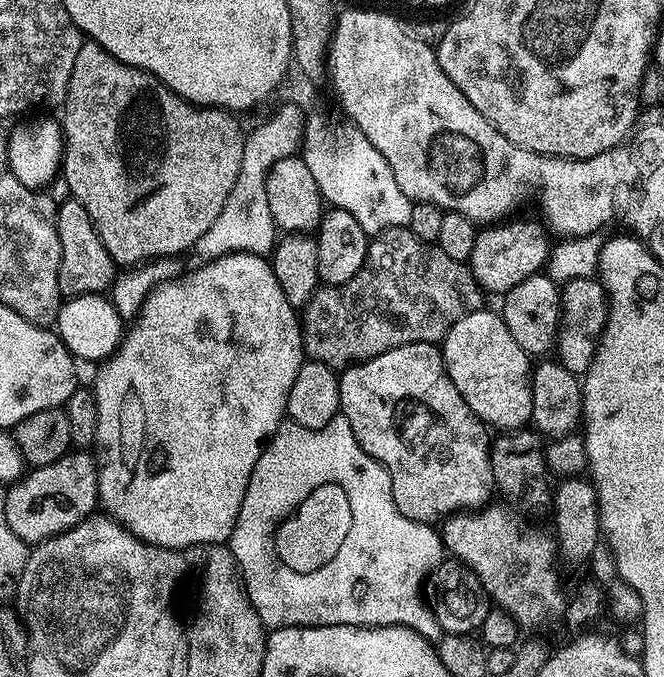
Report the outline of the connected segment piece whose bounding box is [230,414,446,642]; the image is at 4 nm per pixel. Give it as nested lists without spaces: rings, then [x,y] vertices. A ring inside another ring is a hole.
[[[342,414],[336,415],[328,425],[318,430],[304,429],[293,422],[285,422],[272,435],[272,439],[260,449],[260,457],[250,474],[238,518],[234,522],[230,547],[232,557],[236,560],[237,569],[242,577],[244,592],[254,606],[258,618],[265,629],[289,628],[298,625],[300,628],[310,626],[334,626],[349,624],[359,628],[405,628],[423,636],[429,642],[439,641],[442,633],[431,607],[420,597],[420,580],[428,576],[431,568],[439,569],[445,563],[446,549],[439,531],[431,523],[406,518],[394,506],[394,494],[390,486],[390,474],[354,438],[350,422]],[[348,474],[348,492],[352,496],[354,510],[354,528],[352,536],[338,540],[338,558],[336,562],[336,582],[314,582],[310,578],[308,590],[304,596],[290,596],[290,590],[282,592],[278,586],[270,584],[270,574],[274,574],[274,552],[270,544],[270,532],[278,520],[278,514],[284,514],[290,504],[296,502],[296,478],[308,478],[312,484],[344,478]]]

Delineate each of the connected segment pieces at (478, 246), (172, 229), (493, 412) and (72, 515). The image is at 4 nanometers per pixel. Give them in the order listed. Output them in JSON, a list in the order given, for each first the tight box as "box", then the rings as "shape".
[{"box":[470,220,550,294],"shape":[[[512,220],[509,224],[504,223],[506,222],[496,222],[481,227],[476,233],[470,267],[481,288],[488,294],[509,292],[518,286],[518,282],[537,275],[547,265],[550,257],[549,233],[543,223],[540,225],[536,220]]]},{"box":[62,39,245,266],"shape":[[[85,39],[78,50],[78,59],[74,61],[74,71],[70,74],[70,86],[66,90],[66,98],[62,105],[62,127],[64,129],[64,158],[62,161],[62,178],[68,183],[71,199],[82,202],[82,206],[86,206],[86,214],[90,214],[90,222],[94,222],[94,230],[98,234],[98,238],[102,242],[102,246],[106,248],[113,263],[117,266],[144,266],[147,260],[163,261],[165,258],[176,258],[179,252],[195,249],[198,238],[202,238],[202,234],[206,234],[206,230],[210,230],[210,226],[214,226],[214,218],[218,218],[218,214],[222,214],[222,206],[226,206],[226,198],[230,198],[230,190],[234,190],[234,182],[238,182],[238,170],[242,170],[242,150],[244,149],[245,129],[240,129],[240,124],[233,113],[221,108],[202,108],[192,104],[188,100],[183,100],[178,94],[174,94],[174,90],[170,90],[158,78],[154,78],[150,72],[143,72],[141,68],[134,66],[126,66],[122,62],[118,62],[116,58],[111,56],[106,50],[102,50],[102,46],[98,46],[94,41]]]},{"box":[442,311,534,430],"shape":[[[488,311],[471,312],[466,314],[466,318],[450,326],[450,330],[444,335],[442,341],[444,365],[450,382],[454,382],[454,386],[458,386],[458,394],[466,398],[466,406],[470,406],[470,410],[474,410],[476,417],[483,420],[485,425],[493,429],[496,427],[496,430],[522,428],[532,418],[531,375],[534,364],[529,353],[524,352],[522,346],[518,346],[518,342],[514,342],[514,334],[510,334],[503,315],[496,313],[495,316],[494,313]]]},{"box":[2,450,100,546],"shape":[[[72,450],[67,456],[58,458],[58,462],[50,462],[41,468],[32,468],[27,475],[7,489],[8,497],[3,497],[2,502],[6,506],[6,522],[10,530],[14,530],[14,534],[18,534],[18,538],[22,538],[29,546],[35,546],[42,540],[49,540],[59,532],[68,532],[75,524],[97,511],[100,498],[99,473],[97,457],[88,450]]]}]

